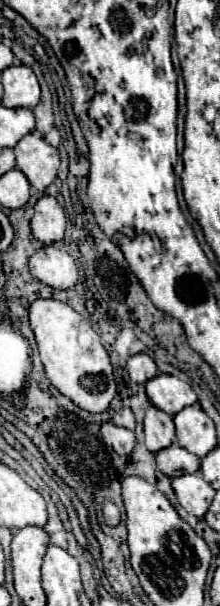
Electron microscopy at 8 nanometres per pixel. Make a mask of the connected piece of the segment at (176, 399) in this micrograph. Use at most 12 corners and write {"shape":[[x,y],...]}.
{"shape":[[170,374],[146,382],[146,394],[170,416],[198,400],[188,382]]}

